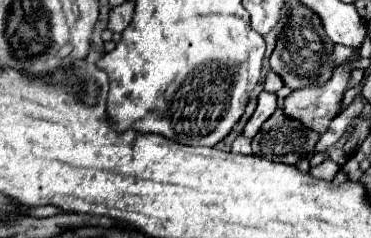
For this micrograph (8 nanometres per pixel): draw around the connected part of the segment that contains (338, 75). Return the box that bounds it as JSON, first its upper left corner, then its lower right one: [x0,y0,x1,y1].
[283,65,351,133]

